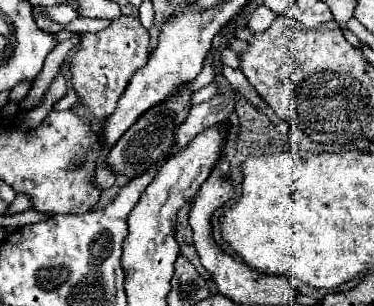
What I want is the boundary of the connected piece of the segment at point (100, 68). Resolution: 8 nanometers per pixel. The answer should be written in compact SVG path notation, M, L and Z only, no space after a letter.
M136 17L114 19L106 29L98 33L84 33L78 51L68 69L72 73L72 89L78 95L78 103L88 111L90 117L102 121L114 109L116 101L130 83L130 77L144 67L148 61L148 31L140 25Z

